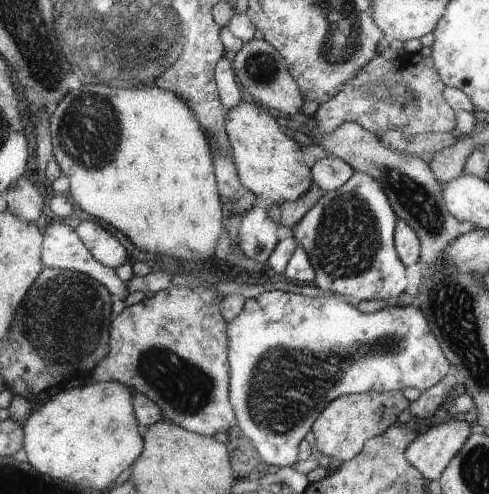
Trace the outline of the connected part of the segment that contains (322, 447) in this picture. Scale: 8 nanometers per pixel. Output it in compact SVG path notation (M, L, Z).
M369 391L336 398L319 414L318 421L315 422L312 429L315 436L316 453L336 458L343 463L354 459L362 452L367 441L385 434L390 426L397 424L399 414L403 414L409 405L410 402L403 396L402 391L386 393Z

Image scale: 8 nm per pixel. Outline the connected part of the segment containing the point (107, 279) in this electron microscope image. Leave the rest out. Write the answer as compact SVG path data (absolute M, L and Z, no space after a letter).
M58 219L51 222L44 231L44 266L53 267L56 269L67 269L77 271L97 279L103 283L113 294L115 298L126 299L128 291L126 282L118 275L117 270L111 267L106 267L101 264L93 253L87 248L83 239L76 233L76 229L67 224L59 223Z

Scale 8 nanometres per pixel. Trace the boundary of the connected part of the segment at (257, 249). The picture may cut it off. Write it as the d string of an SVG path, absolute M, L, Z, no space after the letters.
M254 207L244 214L240 224L240 244L242 251L253 260L266 267L275 247L279 244L276 222L260 207Z

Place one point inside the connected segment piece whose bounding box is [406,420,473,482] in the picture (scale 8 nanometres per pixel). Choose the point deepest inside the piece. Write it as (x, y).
(431, 452)

